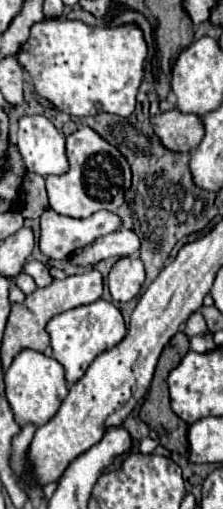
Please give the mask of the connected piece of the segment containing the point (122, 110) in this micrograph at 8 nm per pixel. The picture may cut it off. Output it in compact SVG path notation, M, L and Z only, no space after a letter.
M45 19L31 27L31 37L17 57L31 75L35 91L59 111L77 117L103 111L129 117L143 81L147 43L143 31L133 23L121 27L89 27L83 21Z

